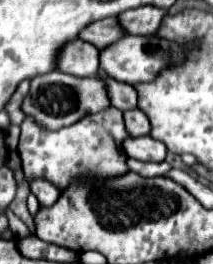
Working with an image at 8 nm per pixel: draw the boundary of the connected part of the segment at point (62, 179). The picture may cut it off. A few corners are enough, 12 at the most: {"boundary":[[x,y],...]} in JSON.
{"boundary":[[123,112],[59,130],[27,116],[19,156],[27,182],[129,172]]}

